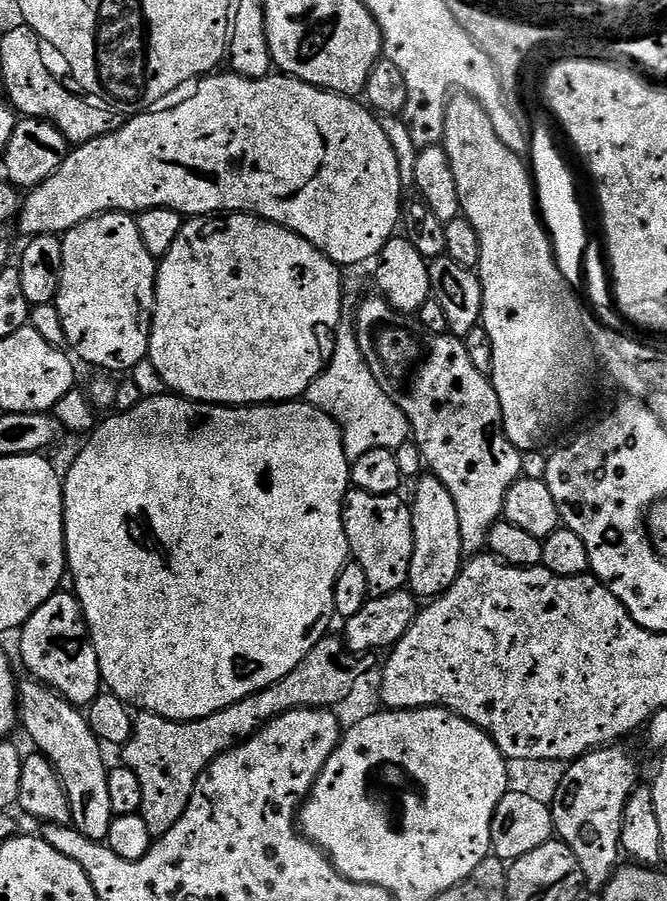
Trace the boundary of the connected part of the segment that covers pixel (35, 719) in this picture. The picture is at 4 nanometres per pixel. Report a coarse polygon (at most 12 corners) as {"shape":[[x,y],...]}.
{"shape":[[39,680],[18,720],[68,791],[72,827],[107,841],[105,749],[87,715]]}

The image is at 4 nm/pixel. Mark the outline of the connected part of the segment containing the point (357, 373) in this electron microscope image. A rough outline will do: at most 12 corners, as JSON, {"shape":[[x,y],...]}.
{"shape":[[341,323],[306,393],[350,458],[410,440],[403,410]]}

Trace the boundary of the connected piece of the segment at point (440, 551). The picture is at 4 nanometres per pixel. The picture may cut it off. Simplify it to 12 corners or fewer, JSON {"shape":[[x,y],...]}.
{"shape":[[438,477],[415,481],[407,587],[435,598],[460,576],[458,506]]}

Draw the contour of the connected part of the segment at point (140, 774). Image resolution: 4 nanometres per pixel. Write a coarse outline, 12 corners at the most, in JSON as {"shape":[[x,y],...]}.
{"shape":[[329,634],[274,686],[201,720],[140,712],[123,767],[154,838],[210,762],[295,708],[335,709],[367,659]]}

